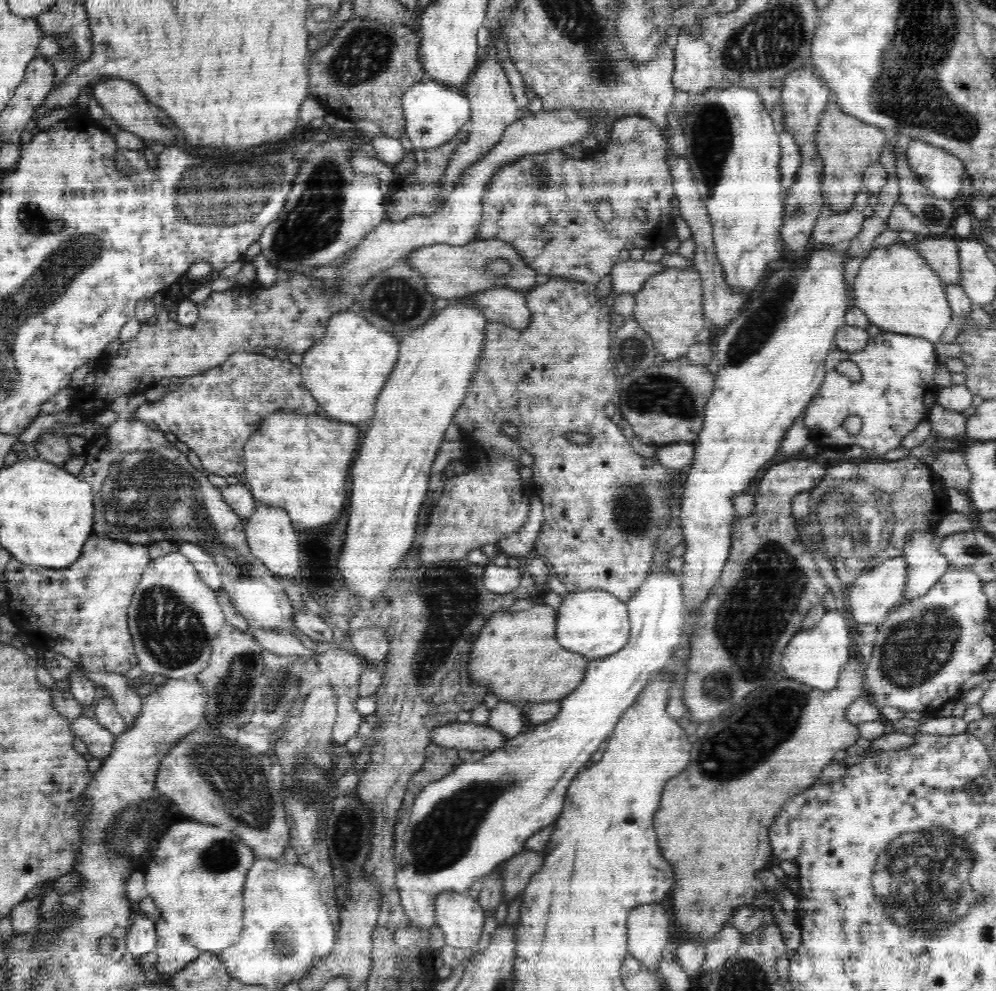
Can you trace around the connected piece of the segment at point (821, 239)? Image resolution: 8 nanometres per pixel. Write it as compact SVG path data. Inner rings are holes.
M861 190L856 194L854 204L844 212L834 212L824 206L813 231L813 246L829 246L857 238L866 220L864 208L868 206L869 196L870 193Z

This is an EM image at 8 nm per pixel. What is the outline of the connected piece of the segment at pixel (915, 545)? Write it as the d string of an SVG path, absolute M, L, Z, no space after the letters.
M935 531L908 534L903 557L906 559L908 582L902 602L910 603L926 595L939 582L950 567L949 562L938 552L939 542L934 540Z

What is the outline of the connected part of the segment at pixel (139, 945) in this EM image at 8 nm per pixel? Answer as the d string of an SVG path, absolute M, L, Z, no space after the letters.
M139 911L135 912L133 923L125 940L128 952L138 957L152 952L157 947L156 922Z

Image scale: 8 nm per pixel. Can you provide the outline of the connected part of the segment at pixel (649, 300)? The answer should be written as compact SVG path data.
M692 266L682 270L665 268L645 280L642 288L632 295L635 300L632 318L648 333L666 361L686 355L698 332L712 327L702 309L701 278Z

